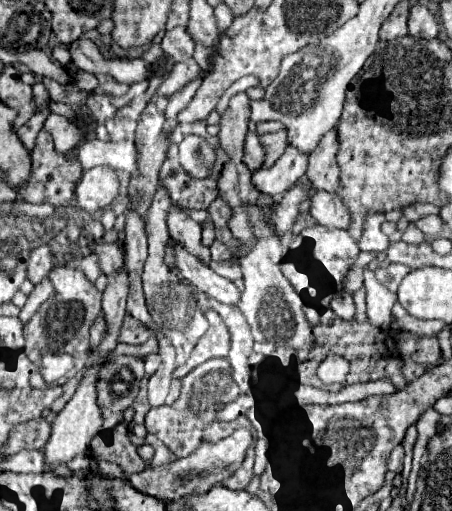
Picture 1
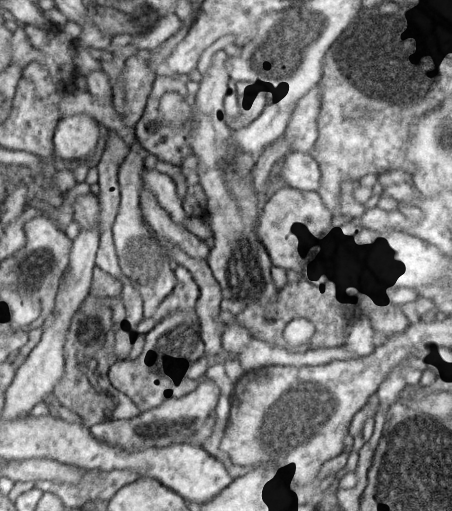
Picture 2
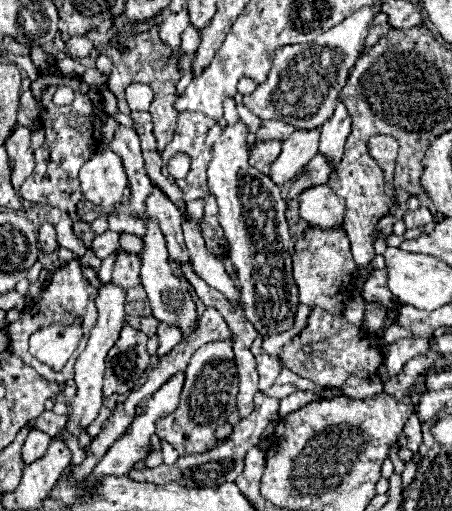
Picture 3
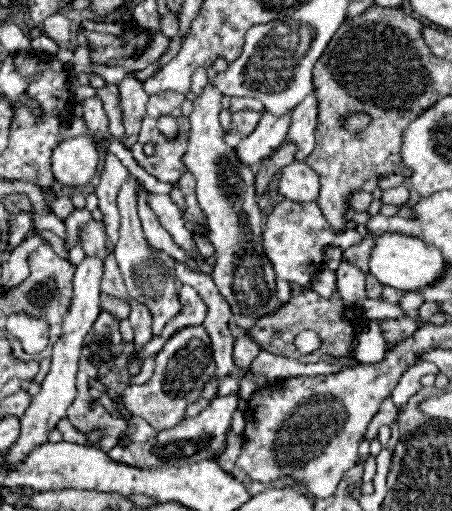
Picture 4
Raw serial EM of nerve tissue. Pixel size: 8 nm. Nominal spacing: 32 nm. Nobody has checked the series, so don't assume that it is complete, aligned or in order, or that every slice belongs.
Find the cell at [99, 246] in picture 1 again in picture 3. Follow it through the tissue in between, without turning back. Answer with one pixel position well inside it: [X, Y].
[127, 272]

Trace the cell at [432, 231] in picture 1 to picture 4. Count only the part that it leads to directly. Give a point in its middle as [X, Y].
[399, 196]

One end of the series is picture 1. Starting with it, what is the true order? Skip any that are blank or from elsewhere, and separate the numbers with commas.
1, 2, 4, 3

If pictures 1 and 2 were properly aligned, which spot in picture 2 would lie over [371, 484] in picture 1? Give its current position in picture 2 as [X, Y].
[331, 449]

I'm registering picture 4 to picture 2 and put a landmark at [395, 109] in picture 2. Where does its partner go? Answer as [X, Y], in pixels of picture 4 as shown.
[390, 115]

